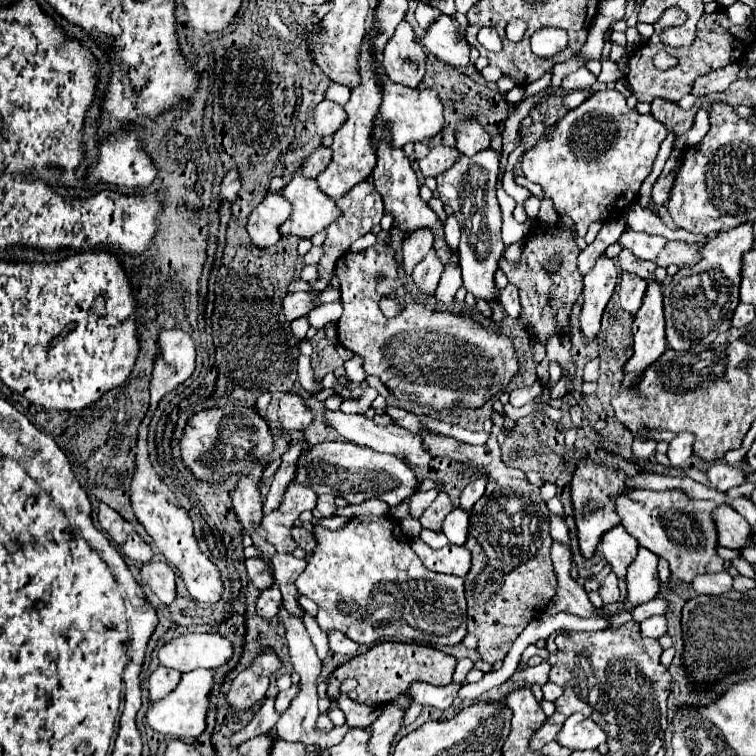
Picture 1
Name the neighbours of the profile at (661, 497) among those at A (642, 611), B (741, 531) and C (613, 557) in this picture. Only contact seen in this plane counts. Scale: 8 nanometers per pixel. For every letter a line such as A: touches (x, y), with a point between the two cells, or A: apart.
A: apart
B: touches (715, 525)
C: touches (630, 534)

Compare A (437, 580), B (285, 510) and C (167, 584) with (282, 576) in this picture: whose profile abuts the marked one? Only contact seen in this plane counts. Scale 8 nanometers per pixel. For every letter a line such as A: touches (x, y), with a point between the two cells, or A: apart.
A: touches (298, 577)
B: touches (283, 553)
C: apart

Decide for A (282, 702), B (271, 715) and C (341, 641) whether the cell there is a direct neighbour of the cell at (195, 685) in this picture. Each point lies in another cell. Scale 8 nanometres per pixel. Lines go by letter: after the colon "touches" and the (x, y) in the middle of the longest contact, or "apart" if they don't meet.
A: apart
B: apart
C: apart

